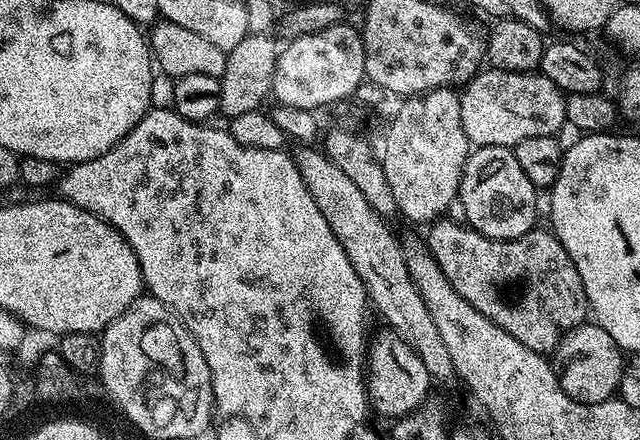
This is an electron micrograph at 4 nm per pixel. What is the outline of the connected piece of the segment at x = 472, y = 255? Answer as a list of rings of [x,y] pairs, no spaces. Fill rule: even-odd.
[[[444,216],[430,223],[428,230],[431,231],[425,237],[427,250],[433,260],[437,260],[437,268],[445,272],[445,280],[449,280],[449,284],[453,284],[457,293],[477,308],[481,316],[509,332],[509,336],[521,340],[525,348],[533,348],[533,352],[544,356],[550,355],[550,350],[551,353],[558,351],[563,336],[573,328],[584,325],[589,318],[581,276],[577,276],[577,268],[573,260],[569,260],[569,252],[565,252],[561,240],[547,228],[530,230],[520,238],[487,238],[459,222],[454,222],[451,216]]]

